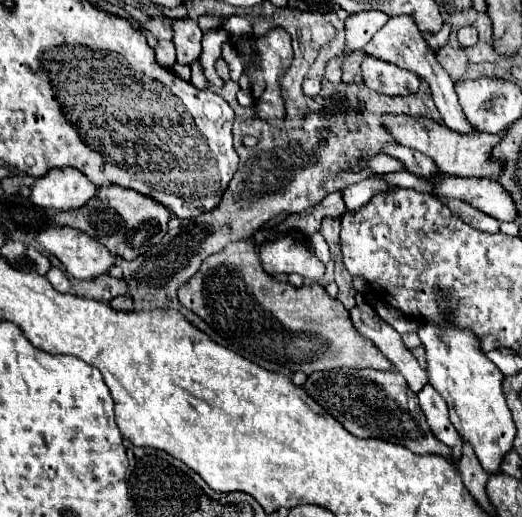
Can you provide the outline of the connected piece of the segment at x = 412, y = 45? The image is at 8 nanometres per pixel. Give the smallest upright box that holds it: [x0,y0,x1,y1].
[364,16,472,132]

